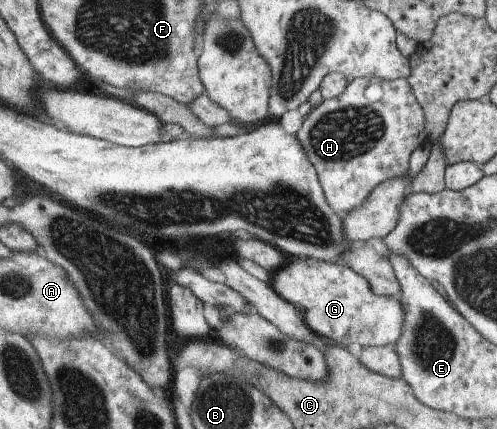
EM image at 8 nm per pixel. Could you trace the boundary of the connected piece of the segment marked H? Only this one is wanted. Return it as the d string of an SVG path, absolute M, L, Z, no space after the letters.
M355 77L339 96L323 99L303 117L296 137L308 155L308 161L314 166L326 202L341 217L361 205L369 191L379 183L403 178L409 154L427 141L424 112L404 78Z

